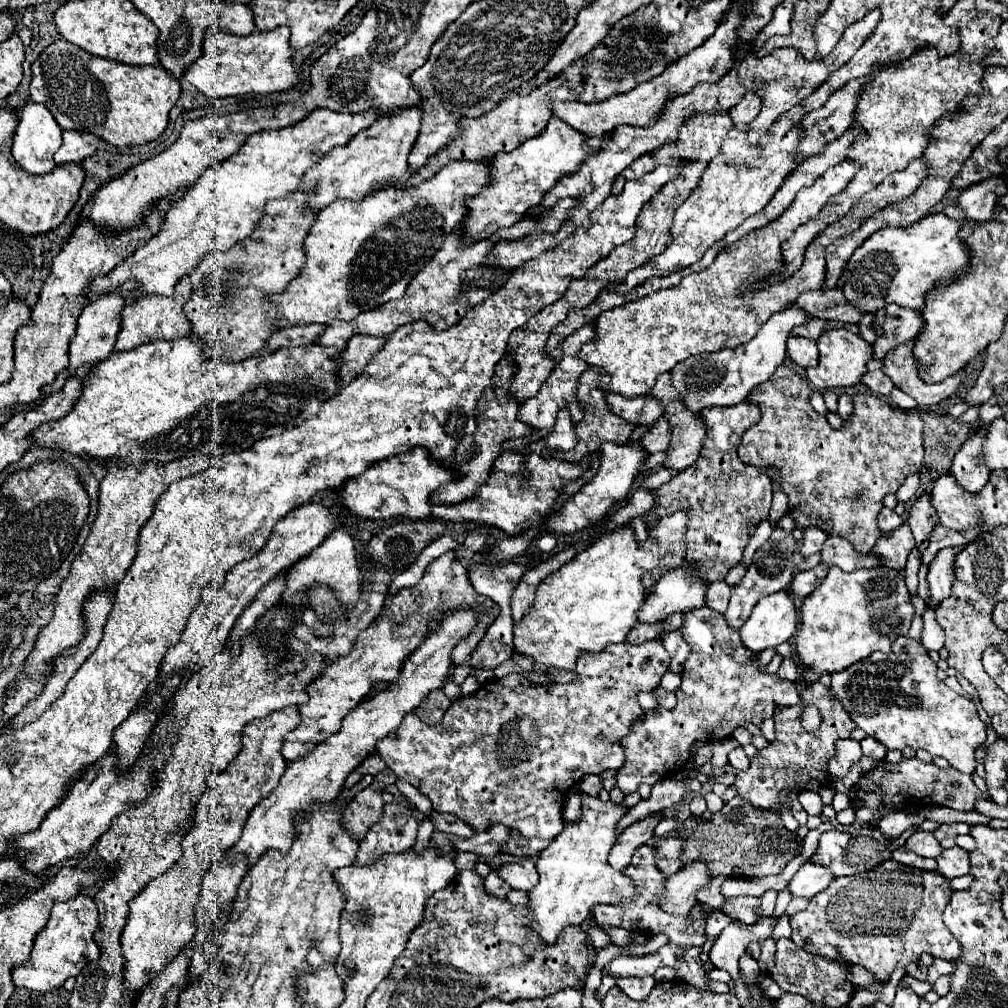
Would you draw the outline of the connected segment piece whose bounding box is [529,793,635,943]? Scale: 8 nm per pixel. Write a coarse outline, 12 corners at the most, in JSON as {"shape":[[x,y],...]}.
{"shape":[[583,793],[539,853],[531,927],[553,943],[635,897],[607,863],[627,805]]}

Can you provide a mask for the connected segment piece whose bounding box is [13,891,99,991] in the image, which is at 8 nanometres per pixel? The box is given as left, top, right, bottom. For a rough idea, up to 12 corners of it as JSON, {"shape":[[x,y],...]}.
{"shape":[[89,893],[55,903],[13,983],[61,987],[99,957]]}

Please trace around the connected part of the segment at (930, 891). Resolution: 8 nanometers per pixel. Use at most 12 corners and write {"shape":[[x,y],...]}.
{"shape":[[889,859],[791,917],[807,953],[885,983],[963,947],[951,881]]}

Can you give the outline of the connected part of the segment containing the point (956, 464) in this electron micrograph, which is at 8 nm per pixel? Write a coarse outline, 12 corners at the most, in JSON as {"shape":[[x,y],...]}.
{"shape":[[983,433],[967,437],[949,469],[957,483],[971,493],[989,479],[979,463]]}

